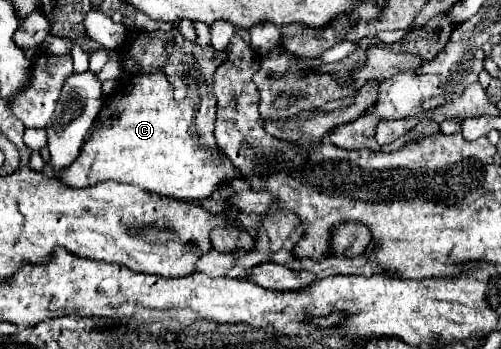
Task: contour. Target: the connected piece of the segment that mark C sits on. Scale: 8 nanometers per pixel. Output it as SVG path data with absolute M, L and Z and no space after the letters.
M163 70L153 72L153 74L133 76L133 90L127 90L123 94L113 94L111 98L107 98L103 106L107 114L103 116L103 120L97 120L99 126L89 132L75 162L71 162L67 168L57 172L59 180L71 188L83 188L83 186L91 186L103 180L113 180L113 182L133 184L151 194L161 194L175 200L191 200L191 198L201 200L201 198L211 196L211 192L219 184L239 178L239 172L233 168L227 156L223 156L221 152L209 154L199 144L199 138L195 132L195 118L193 118L197 106L199 106L199 84L193 78L187 80L187 98L183 98L183 102L175 102L173 84L169 82Z

